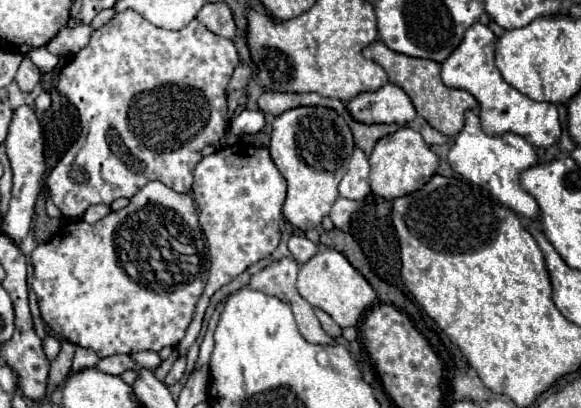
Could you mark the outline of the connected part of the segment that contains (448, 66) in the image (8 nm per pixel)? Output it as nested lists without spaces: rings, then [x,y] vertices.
[[[474,23],[466,35],[460,47],[442,63],[442,81],[448,87],[466,89],[472,93],[480,103],[480,121],[482,129],[488,135],[504,135],[504,133],[516,133],[524,137],[534,147],[550,147],[560,139],[560,121],[558,121],[558,109],[554,103],[538,103],[526,95],[522,95],[518,89],[508,85],[496,63],[494,63],[494,47],[496,47],[496,35],[490,31],[490,27],[482,23]]]

